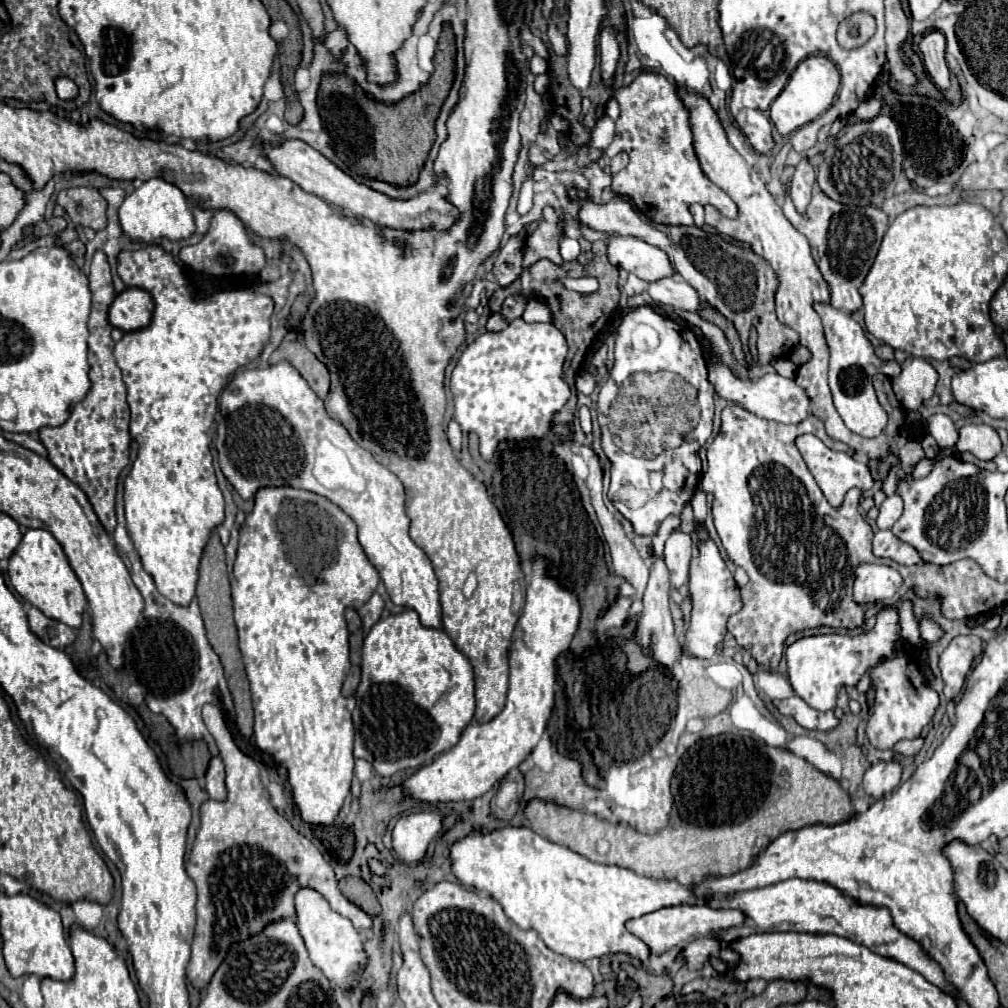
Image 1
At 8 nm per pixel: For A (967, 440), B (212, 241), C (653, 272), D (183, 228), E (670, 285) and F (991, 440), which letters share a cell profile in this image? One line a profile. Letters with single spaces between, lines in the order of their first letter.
A F
B
C
D
E

